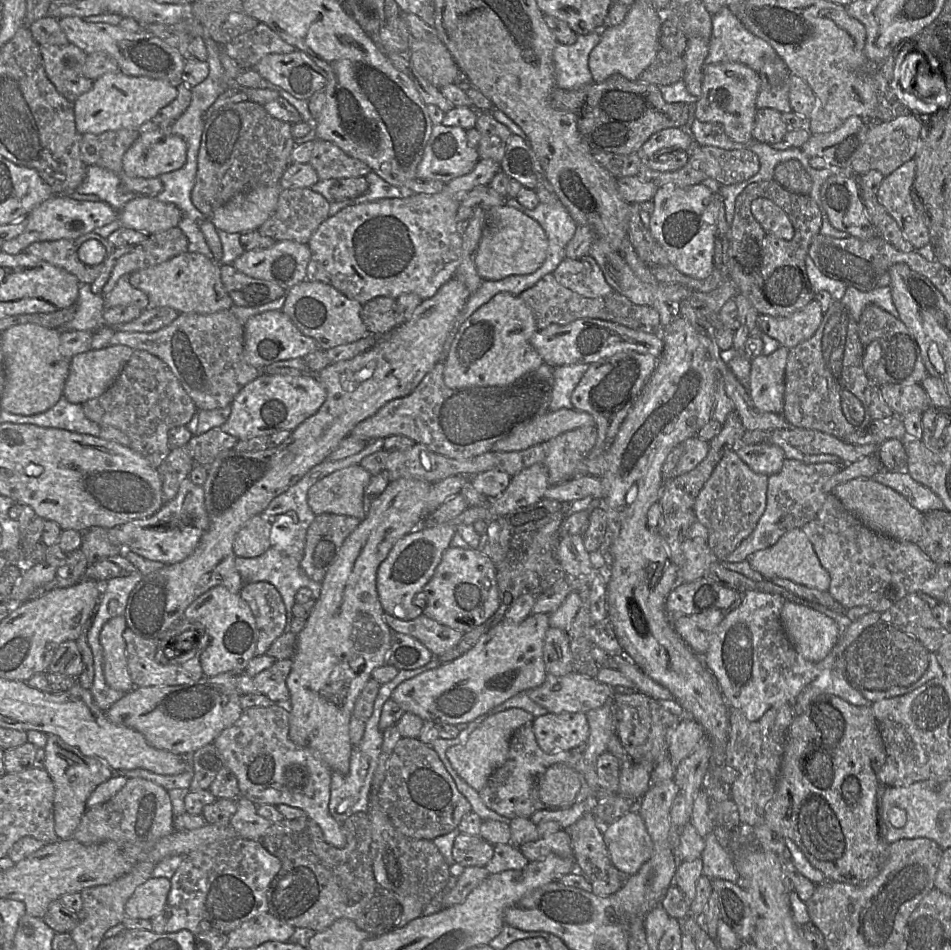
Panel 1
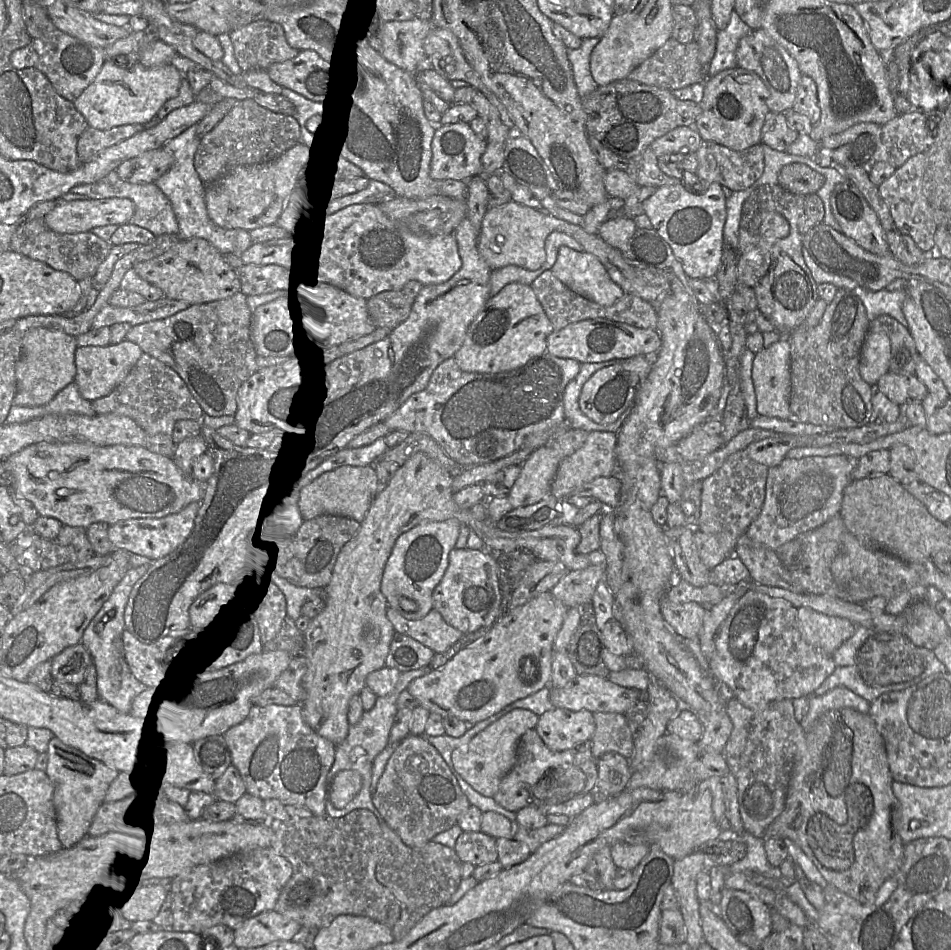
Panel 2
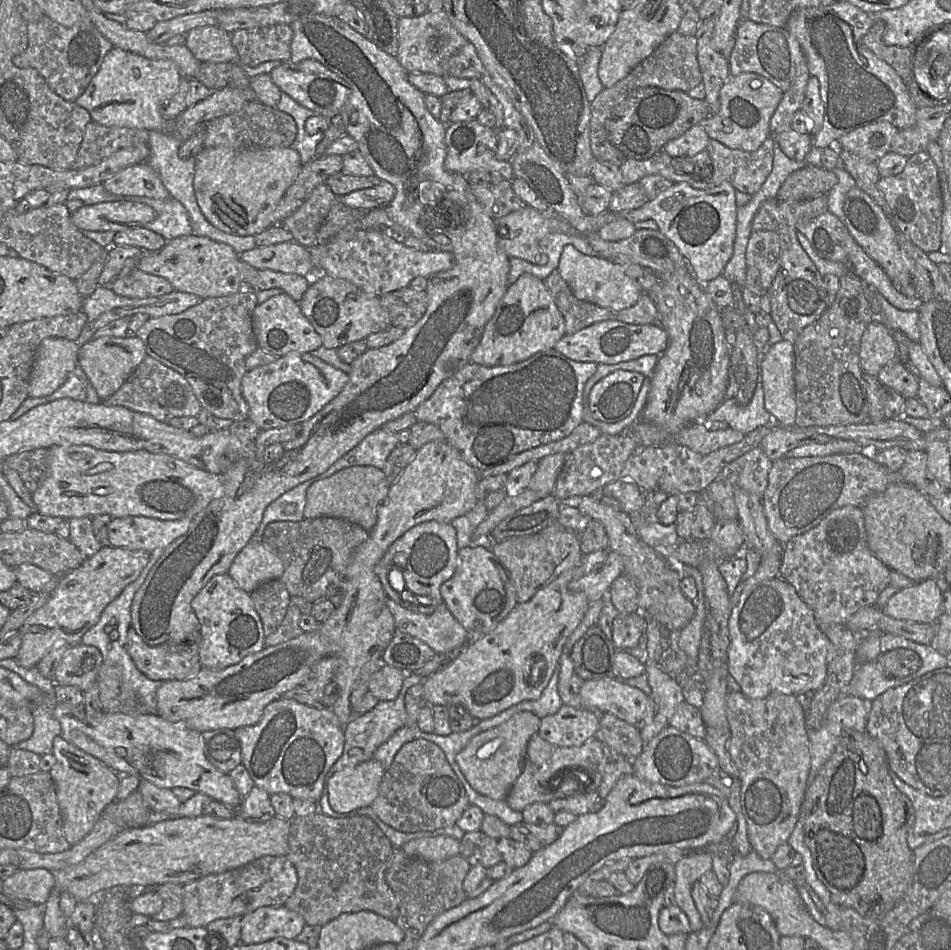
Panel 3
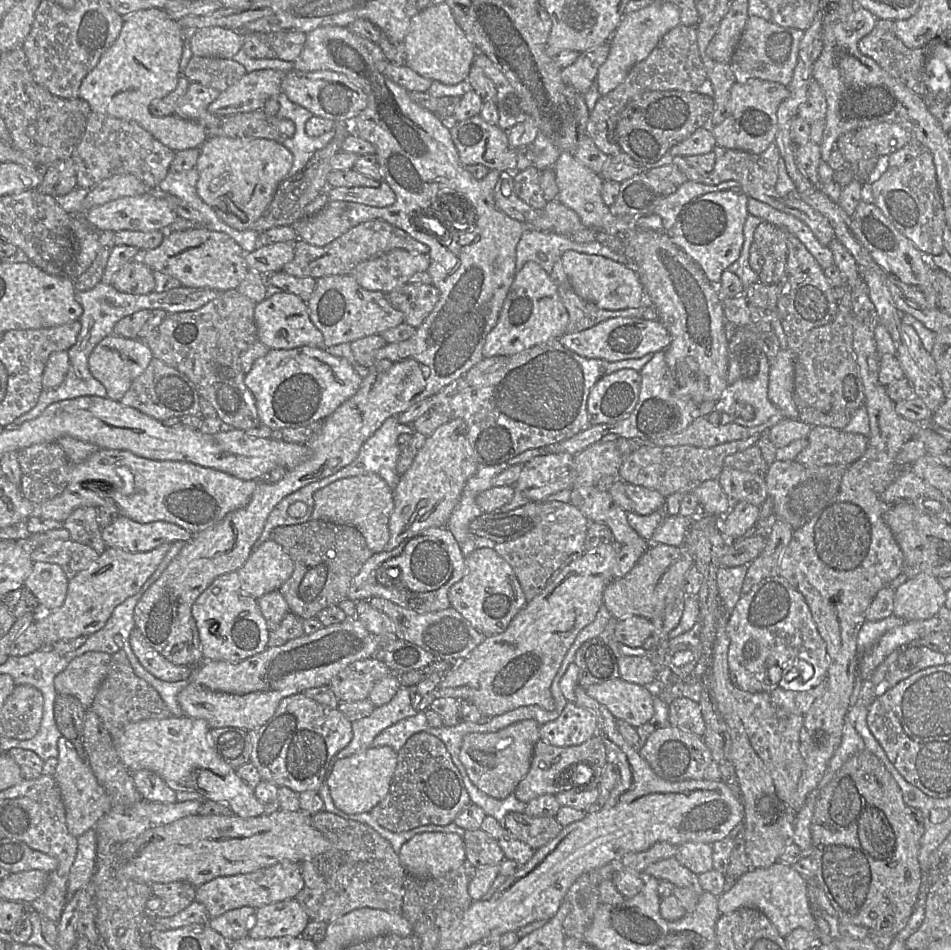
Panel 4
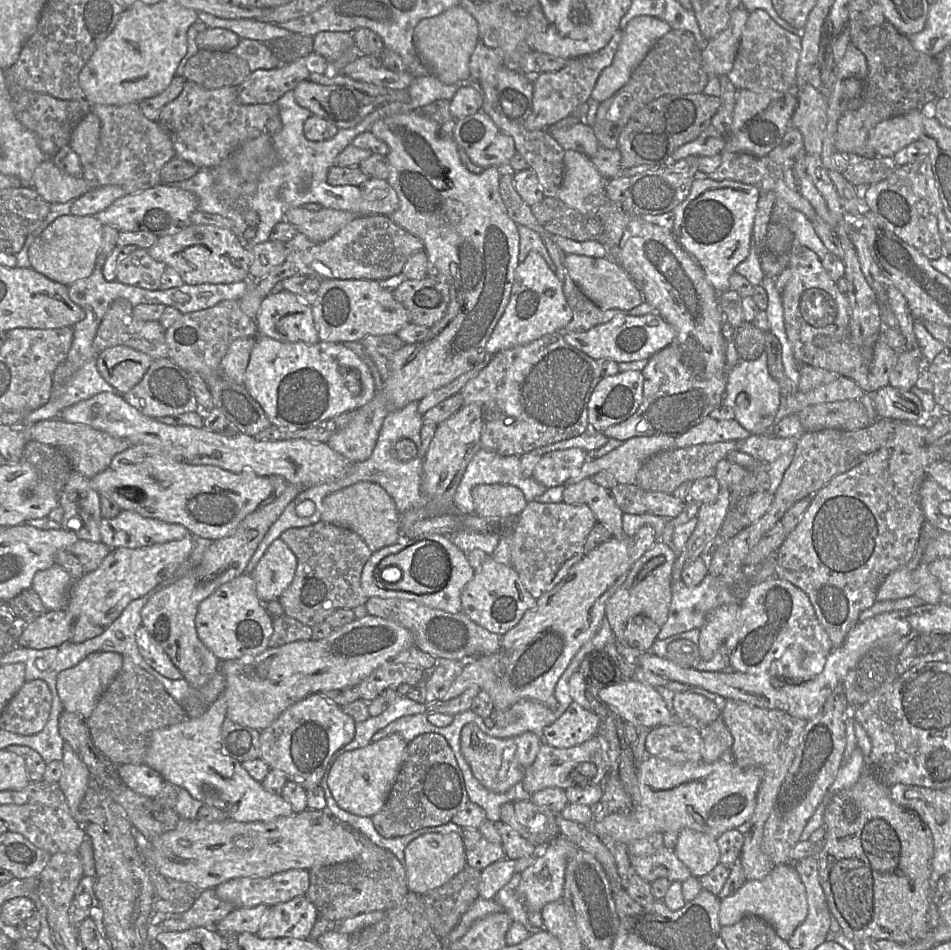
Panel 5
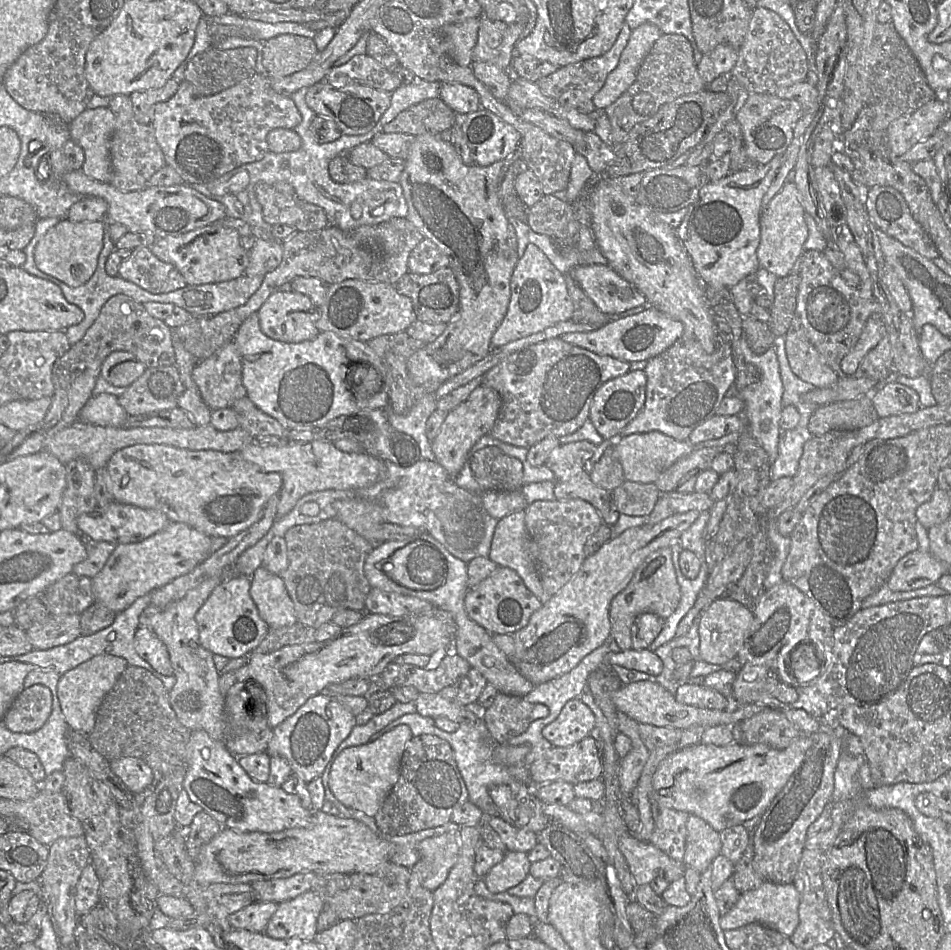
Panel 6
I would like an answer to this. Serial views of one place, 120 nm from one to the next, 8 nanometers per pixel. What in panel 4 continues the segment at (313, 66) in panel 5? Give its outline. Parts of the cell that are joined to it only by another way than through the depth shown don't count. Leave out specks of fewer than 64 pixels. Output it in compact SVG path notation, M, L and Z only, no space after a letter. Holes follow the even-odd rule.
M273 69L246 73L235 84L221 91L208 106L208 111L217 117L263 110L266 101L277 97L286 72Z

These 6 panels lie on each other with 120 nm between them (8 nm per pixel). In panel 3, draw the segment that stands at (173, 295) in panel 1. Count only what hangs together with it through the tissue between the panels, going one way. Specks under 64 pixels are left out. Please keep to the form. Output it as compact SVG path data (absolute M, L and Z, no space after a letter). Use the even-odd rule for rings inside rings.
M190 234L167 241L159 251L146 252L138 260L137 269L165 278L177 291L206 299L232 295L244 287L238 260L239 254L230 245Z

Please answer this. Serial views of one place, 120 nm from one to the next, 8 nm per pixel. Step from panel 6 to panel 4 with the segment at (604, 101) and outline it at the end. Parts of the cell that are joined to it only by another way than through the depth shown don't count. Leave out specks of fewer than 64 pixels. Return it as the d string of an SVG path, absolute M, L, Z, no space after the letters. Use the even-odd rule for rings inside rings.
M654 1L640 10L625 14L609 39L610 51L597 73L598 91L604 96L624 81L631 68L649 56L660 39L680 24L677 6L668 1Z

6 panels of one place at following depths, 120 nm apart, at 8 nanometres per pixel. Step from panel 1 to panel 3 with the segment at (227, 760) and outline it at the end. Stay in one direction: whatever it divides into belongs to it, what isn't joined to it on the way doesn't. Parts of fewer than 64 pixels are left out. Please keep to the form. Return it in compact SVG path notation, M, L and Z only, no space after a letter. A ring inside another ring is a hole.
M279 698L273 702L266 705L263 710L263 714L258 723L252 726L240 727L234 730L236 737L238 738L241 745L241 757L242 762L245 768L248 770L251 778L254 781L255 786L265 790L268 794L276 793L286 793L290 795L293 799L308 799L318 802L322 792L325 775L332 767L332 765L338 760L342 755L345 736L344 736L344 726L339 723L337 716L326 707L311 707L305 704L301 704L293 699Z

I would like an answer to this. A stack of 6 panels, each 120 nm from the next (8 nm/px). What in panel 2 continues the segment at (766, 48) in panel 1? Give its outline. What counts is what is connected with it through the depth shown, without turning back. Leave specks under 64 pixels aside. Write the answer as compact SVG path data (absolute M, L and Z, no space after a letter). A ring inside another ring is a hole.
M733 11L728 25L716 34L716 51L708 67L708 76L737 67L736 50L740 40L753 30Z

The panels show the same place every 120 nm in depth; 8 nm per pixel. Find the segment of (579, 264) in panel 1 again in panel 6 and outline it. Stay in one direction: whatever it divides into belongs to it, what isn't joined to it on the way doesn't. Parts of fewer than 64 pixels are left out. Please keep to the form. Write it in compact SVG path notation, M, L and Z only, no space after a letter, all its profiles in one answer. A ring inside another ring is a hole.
M607 264L575 266L570 275L605 314L619 314L648 305L645 296Z

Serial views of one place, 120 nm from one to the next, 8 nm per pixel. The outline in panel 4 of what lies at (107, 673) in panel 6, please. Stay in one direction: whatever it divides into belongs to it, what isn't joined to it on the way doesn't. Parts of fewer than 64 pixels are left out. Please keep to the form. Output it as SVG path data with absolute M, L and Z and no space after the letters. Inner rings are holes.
M88 651L74 658L54 678L57 694L74 696L88 709L107 675L110 661L110 654L97 651Z

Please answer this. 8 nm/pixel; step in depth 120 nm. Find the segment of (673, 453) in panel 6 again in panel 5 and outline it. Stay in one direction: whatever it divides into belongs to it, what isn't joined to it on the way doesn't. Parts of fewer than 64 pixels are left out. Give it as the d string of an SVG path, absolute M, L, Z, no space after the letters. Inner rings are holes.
M636 436L624 441L619 447L601 458L591 458L564 484L574 484L592 478L601 471L614 475L619 484L636 484L636 476L642 464L652 455L675 448L671 436Z

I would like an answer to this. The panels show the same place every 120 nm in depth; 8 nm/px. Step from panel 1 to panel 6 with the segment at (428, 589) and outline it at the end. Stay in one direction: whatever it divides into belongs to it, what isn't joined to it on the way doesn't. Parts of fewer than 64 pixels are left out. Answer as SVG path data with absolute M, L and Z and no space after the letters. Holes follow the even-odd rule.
M498 566L477 586L470 588L464 599L468 616L492 635L515 633L528 624L531 615L542 605L521 577L511 568L503 566Z

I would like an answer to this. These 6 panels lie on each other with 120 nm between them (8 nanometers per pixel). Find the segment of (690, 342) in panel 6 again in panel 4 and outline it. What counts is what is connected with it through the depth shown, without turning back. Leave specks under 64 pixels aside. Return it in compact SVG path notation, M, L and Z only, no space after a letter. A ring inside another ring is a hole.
M664 351L654 353L652 359L643 366L640 376L641 389L638 402L628 417L612 424L591 425L588 429L567 440L538 449L546 449L549 453L568 453L574 456L608 434L615 434L635 441L652 441L679 433L686 429L695 419L707 417L714 410L714 401L695 403L691 400L681 399L673 394L670 389L670 372L665 361Z

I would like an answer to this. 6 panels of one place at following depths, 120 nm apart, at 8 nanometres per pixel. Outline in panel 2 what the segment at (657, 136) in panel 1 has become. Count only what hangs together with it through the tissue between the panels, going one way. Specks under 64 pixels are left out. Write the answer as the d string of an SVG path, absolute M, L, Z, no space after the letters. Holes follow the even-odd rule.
M680 126L654 140L649 148L659 158L678 152L695 153L702 141L703 139L694 126Z

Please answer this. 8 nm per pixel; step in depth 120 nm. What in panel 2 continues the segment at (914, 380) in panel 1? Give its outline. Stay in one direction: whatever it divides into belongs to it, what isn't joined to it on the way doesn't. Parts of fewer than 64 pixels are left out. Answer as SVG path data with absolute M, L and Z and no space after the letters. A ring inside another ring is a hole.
M880 315L870 322L870 332L885 333L891 343L889 372L900 375L915 373L916 364L922 357L917 351L909 329L889 315Z

